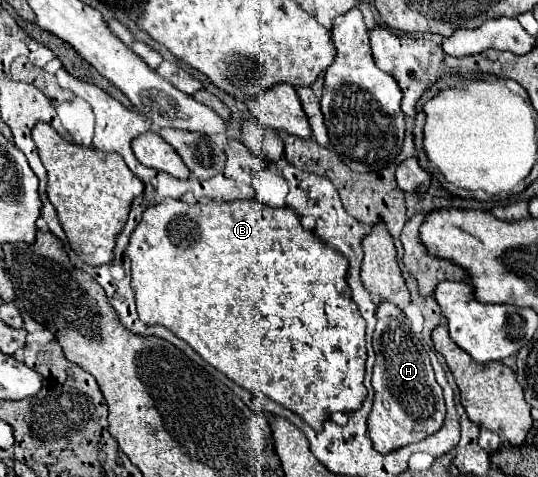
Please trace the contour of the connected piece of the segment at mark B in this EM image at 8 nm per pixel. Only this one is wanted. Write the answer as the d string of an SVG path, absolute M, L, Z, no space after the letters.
M164 199L158 205L150 205L142 213L142 221L130 235L130 243L126 247L126 255L132 261L132 287L136 293L138 315L146 325L162 325L170 329L174 335L184 339L206 363L222 371L236 385L248 389L250 393L260 393L270 397L272 401L296 411L314 431L322 429L322 423L336 411L348 413L358 411L368 395L364 387L364 367L366 367L366 321L362 319L356 303L350 297L350 289L346 283L348 259L338 251L330 249L326 243L318 241L312 231L306 231L300 225L298 215L288 207L266 207L258 203L258 199L246 201L230 201L230 203L196 203L188 205L180 199Z

